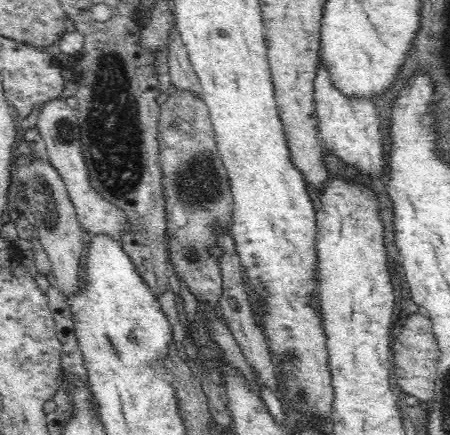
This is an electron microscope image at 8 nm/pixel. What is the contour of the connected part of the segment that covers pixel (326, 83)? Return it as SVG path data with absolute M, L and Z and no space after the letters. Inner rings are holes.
M321 63L317 64L313 78L313 104L315 116L318 117L320 138L326 146L327 152L337 161L346 162L352 170L359 170L359 174L367 175L372 182L384 180L384 149L380 132L380 122L383 121L380 109L375 103L367 100L346 98L334 88L328 72Z

